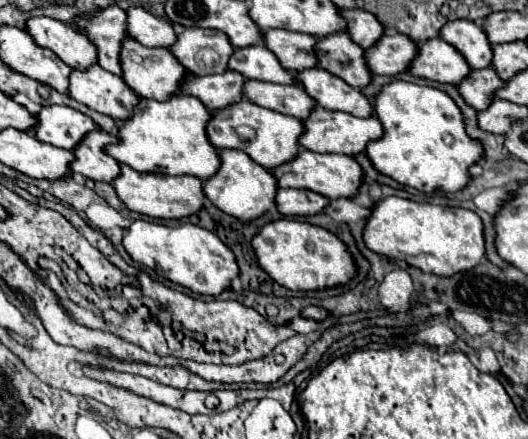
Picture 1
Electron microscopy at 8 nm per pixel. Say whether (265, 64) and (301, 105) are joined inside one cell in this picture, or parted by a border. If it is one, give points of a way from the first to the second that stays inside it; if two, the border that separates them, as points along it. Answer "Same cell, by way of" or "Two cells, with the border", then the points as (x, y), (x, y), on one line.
Two cells, with the border (246, 80), (256, 79), (259, 81), (268, 81), (271, 83), (285, 85), (297, 84)

